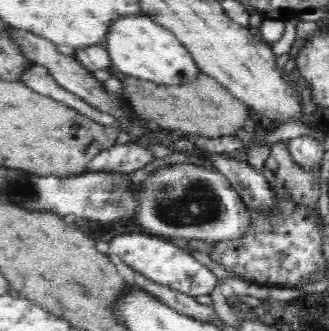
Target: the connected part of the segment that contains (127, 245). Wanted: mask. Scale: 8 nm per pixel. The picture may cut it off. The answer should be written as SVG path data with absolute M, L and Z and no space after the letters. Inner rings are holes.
M136 232L136 234L116 236L112 242L106 245L106 256L118 256L122 264L126 264L152 282L162 284L182 294L197 297L200 300L209 298L216 286L216 280L218 280L218 277L206 265L193 257L189 250L180 249L167 238L164 240L164 238L152 236L152 234L148 236L148 234Z

